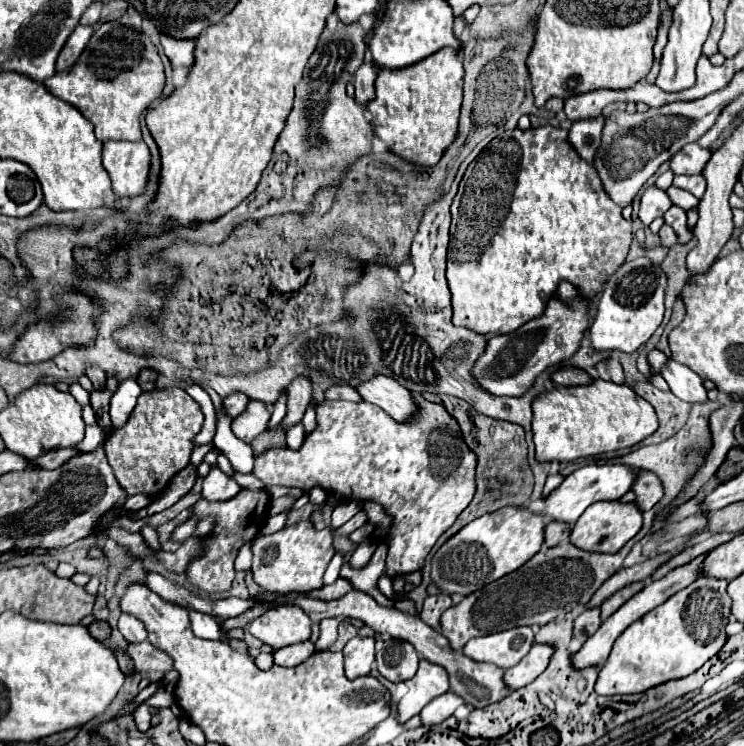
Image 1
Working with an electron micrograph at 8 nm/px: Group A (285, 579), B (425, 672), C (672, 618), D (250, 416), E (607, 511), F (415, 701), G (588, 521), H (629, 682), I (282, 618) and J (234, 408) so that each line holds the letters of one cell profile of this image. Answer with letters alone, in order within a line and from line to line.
A
B F
C H
D
E G
I
J

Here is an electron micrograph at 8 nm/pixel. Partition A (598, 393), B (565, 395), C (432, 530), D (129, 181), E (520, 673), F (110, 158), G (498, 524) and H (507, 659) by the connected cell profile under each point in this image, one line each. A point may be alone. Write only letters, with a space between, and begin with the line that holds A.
A B
C
D F
E
G
H

